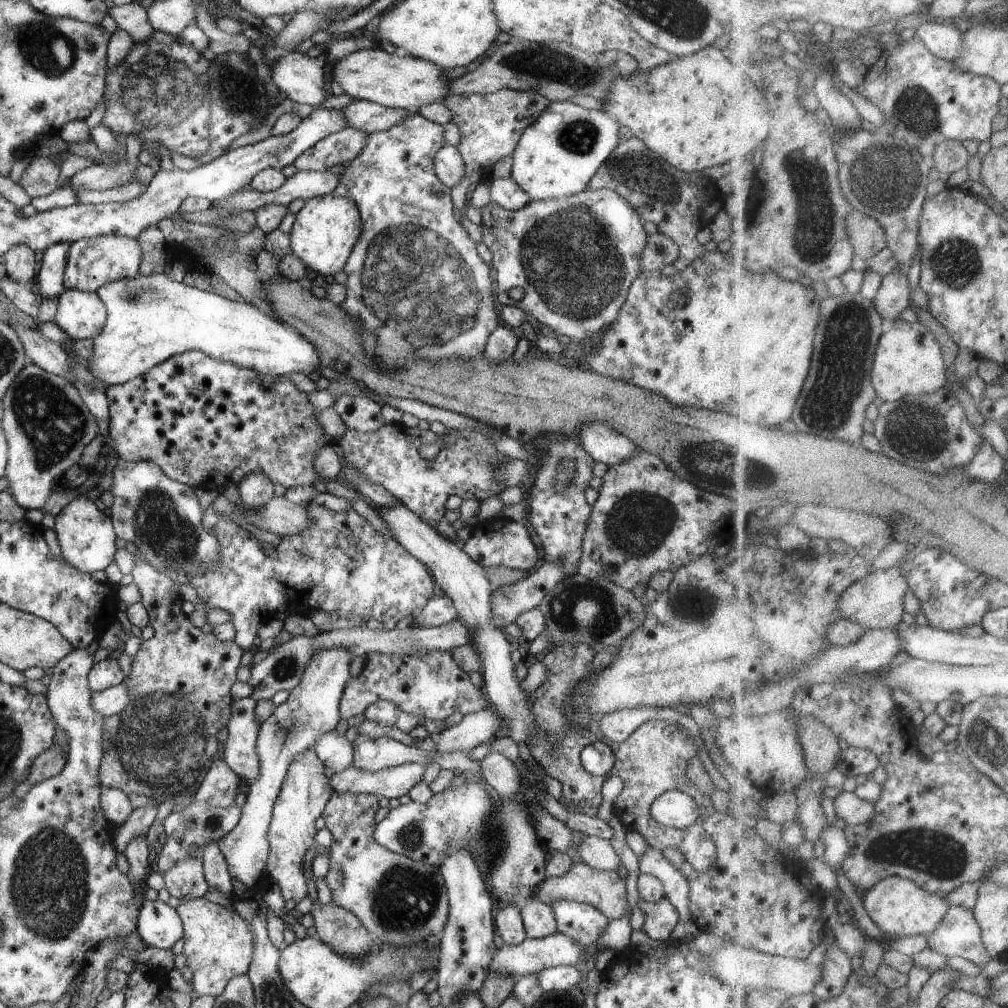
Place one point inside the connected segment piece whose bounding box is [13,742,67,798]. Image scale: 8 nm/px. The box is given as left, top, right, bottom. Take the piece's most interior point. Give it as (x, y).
(51, 762)

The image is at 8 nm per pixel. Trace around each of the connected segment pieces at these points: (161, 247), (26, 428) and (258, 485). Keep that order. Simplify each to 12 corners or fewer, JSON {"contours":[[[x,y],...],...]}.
{"contours":[[[158,225],[138,236],[139,273],[164,273],[168,243]],[[32,362],[2,397],[5,477],[44,510],[99,433],[71,382]],[[262,470],[237,487],[242,504],[260,508],[274,496],[274,483]]]}

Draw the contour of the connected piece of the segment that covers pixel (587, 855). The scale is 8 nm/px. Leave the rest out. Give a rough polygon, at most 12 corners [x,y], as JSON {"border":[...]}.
{"border":[[586,835],[576,843],[582,863],[619,871],[611,841]]}

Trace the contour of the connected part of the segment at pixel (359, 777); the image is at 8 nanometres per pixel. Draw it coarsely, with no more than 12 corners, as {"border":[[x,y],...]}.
{"border":[[426,762],[374,773],[348,767],[329,778],[336,794],[394,800],[423,779]]}

